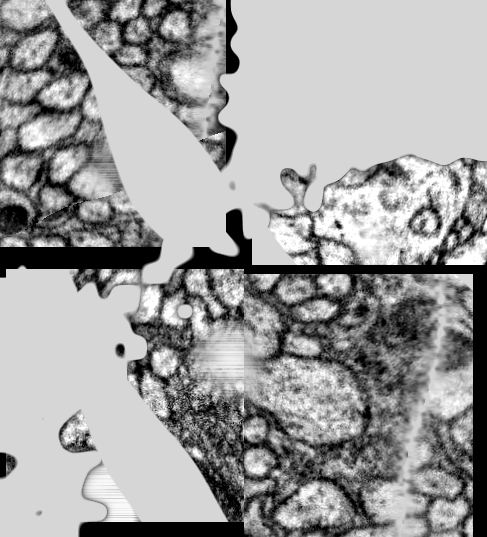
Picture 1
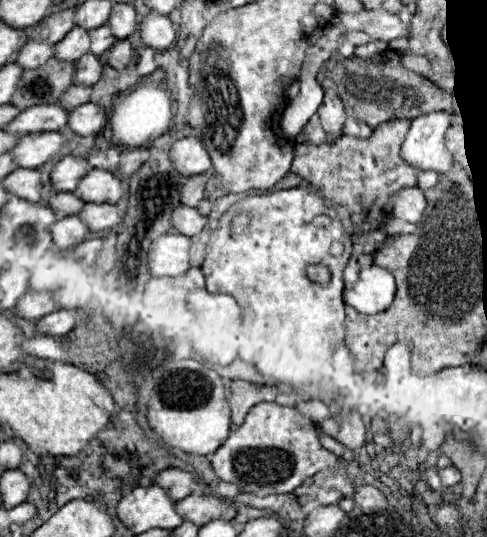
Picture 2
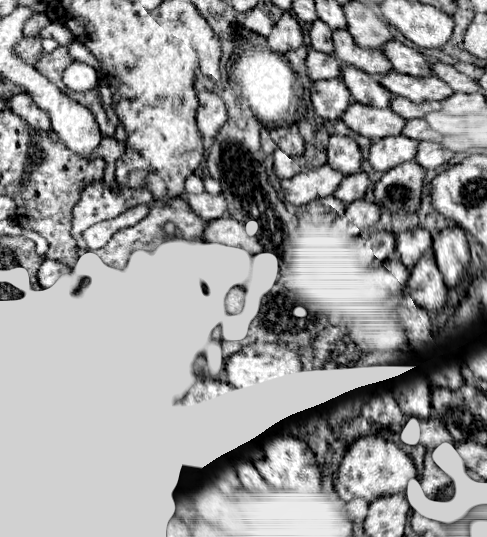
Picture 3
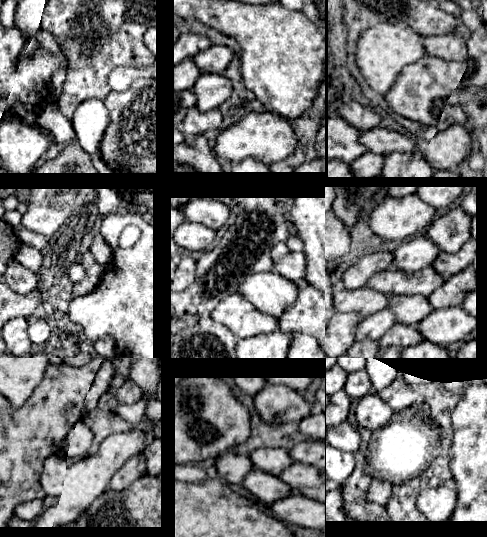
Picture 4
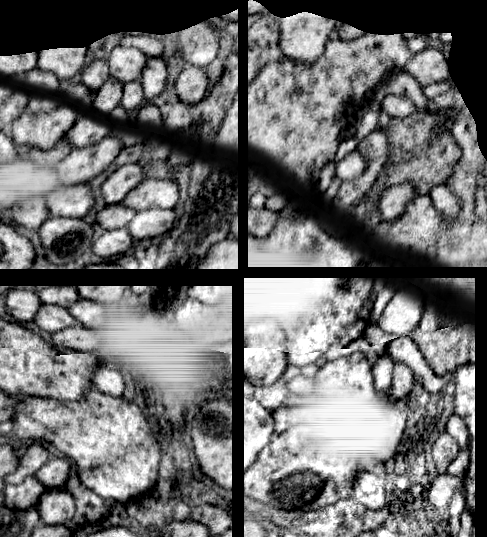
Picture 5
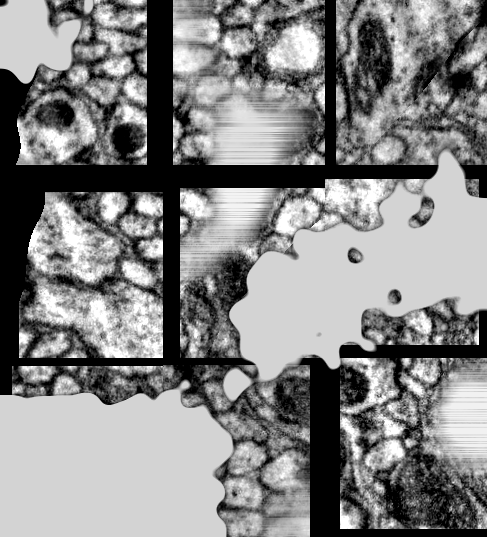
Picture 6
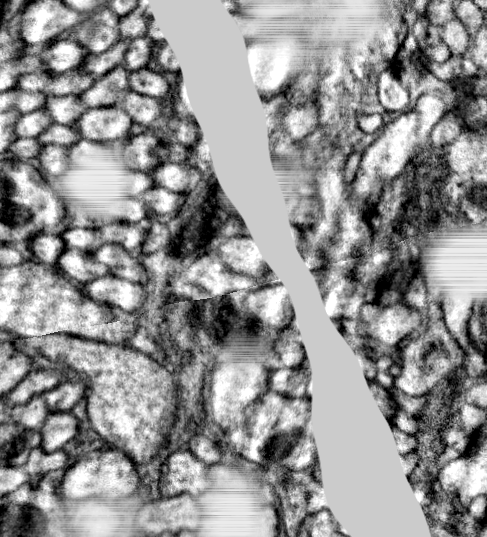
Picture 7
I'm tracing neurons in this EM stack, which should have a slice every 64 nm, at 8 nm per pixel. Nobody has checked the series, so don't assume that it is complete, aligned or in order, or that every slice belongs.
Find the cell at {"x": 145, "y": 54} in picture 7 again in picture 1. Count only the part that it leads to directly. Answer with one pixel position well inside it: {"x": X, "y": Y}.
{"x": 137, "y": 33}

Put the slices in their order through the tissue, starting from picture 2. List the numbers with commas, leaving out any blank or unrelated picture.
2, 6, 1, 5, 3, 4, 7

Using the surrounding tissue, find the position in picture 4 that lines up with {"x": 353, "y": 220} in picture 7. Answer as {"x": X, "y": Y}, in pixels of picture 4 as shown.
{"x": 6, "y": 72}

